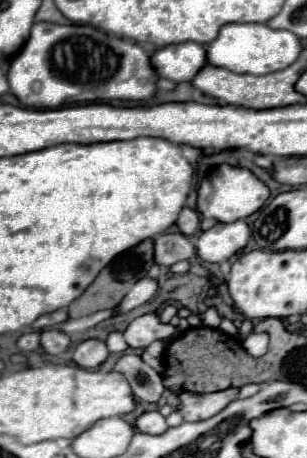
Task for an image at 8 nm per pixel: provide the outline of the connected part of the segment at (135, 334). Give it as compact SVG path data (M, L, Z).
M145 314L141 318L135 318L129 328L123 332L125 342L135 350L145 350L151 342L163 340L171 336L175 328L171 324L161 324L155 314Z

